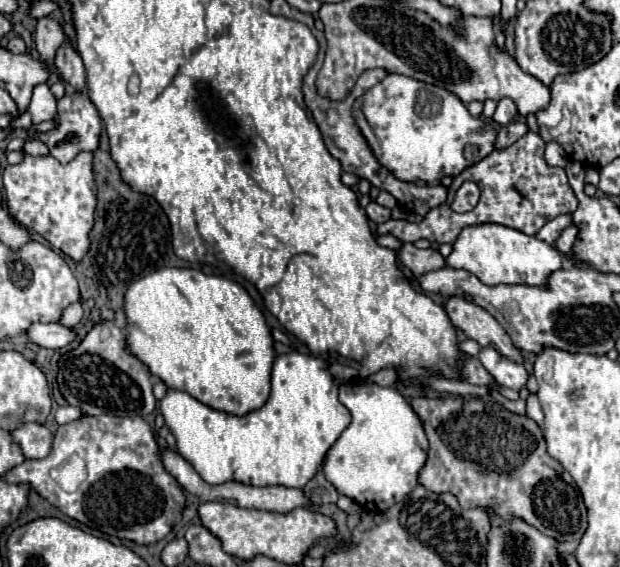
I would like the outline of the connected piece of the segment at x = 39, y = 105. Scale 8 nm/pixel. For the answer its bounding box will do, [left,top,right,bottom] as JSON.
[29,85,57,125]

